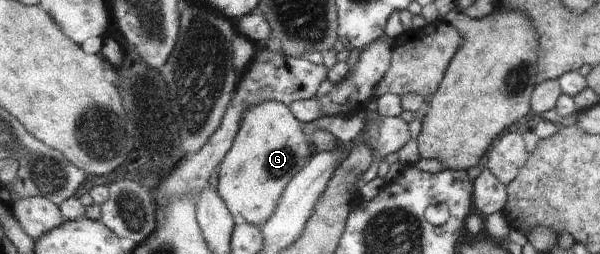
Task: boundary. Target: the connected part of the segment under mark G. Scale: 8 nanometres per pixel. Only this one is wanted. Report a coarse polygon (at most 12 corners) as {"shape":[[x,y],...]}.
{"shape":[[278,100],[249,105],[218,171],[262,228],[315,147]]}

